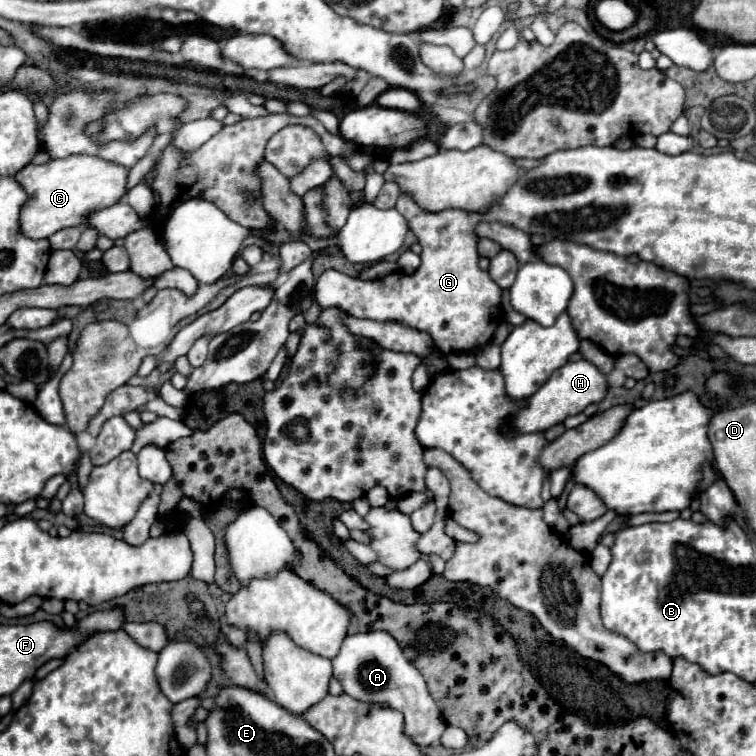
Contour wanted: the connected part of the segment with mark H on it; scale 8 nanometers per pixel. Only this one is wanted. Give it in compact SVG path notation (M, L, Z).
M581 359L575 363L567 363L561 369L557 369L551 379L539 387L537 393L533 393L527 399L527 407L521 409L521 413L513 415L511 429L515 433L535 433L535 431L547 431L549 427L565 421L569 415L581 413L587 405L603 401L607 395L607 379L605 373L595 367L593 363Z

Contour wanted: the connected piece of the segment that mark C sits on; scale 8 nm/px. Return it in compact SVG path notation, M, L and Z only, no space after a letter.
M69 155L65 159L53 159L43 165L25 165L15 179L23 185L29 199L21 211L21 231L31 239L45 239L67 227L85 227L85 219L99 209L119 203L127 195L129 169L119 163L109 163L97 155Z

